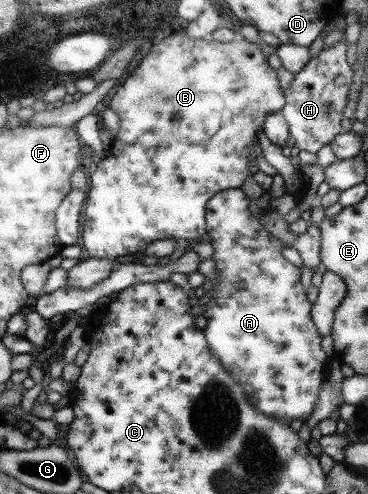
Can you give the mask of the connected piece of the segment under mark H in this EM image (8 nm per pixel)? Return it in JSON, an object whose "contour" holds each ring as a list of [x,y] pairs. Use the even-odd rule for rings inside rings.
{"contour":[[[343,37],[343,40],[328,50],[323,48],[316,57],[308,59],[304,68],[293,75],[290,86],[283,93],[285,103],[280,112],[287,122],[289,136],[300,151],[316,154],[321,146],[343,133],[340,120],[343,118],[342,110],[352,82],[352,70],[344,55],[347,46]]]}

